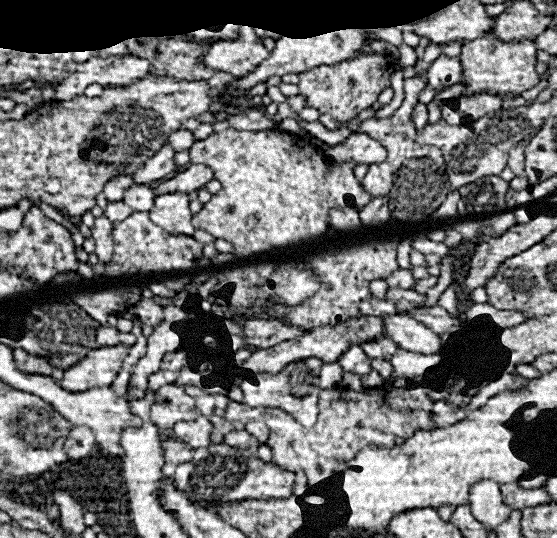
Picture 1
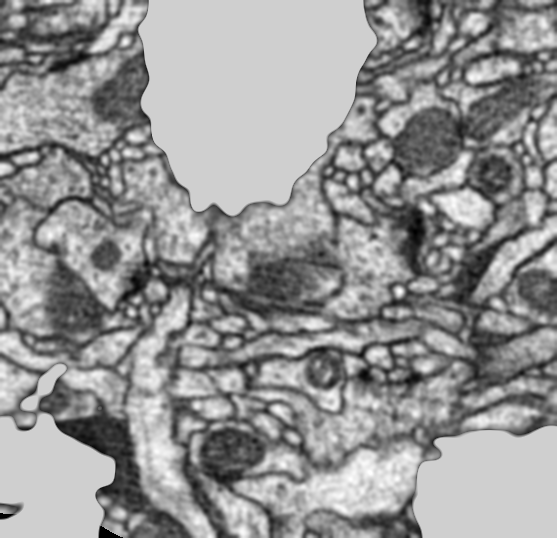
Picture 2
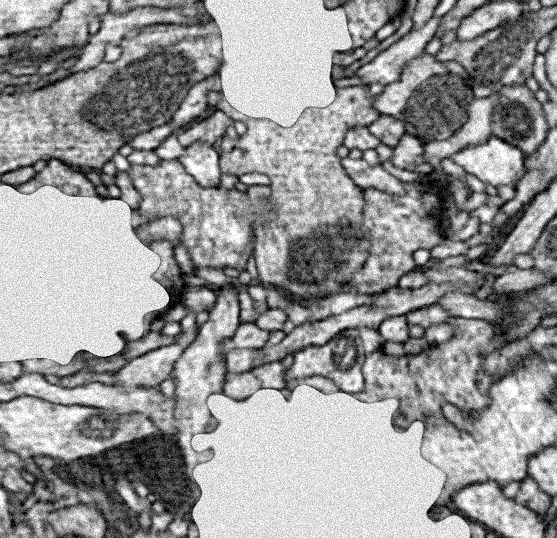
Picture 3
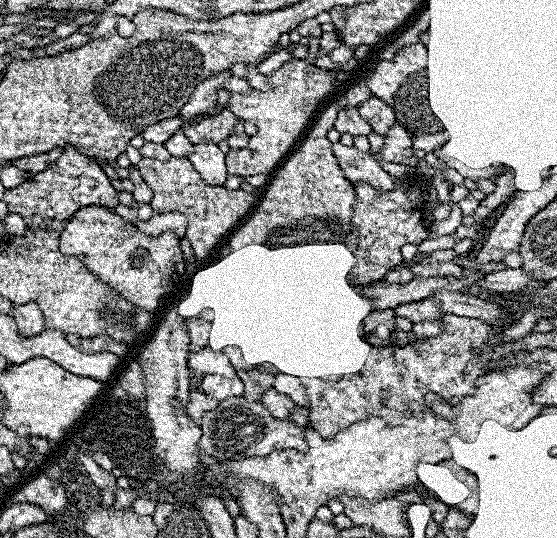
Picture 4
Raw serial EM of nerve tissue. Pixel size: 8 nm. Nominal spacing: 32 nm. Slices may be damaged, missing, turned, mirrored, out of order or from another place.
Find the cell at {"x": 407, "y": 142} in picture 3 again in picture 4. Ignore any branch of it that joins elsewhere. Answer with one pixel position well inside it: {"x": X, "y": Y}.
{"x": 400, "y": 149}

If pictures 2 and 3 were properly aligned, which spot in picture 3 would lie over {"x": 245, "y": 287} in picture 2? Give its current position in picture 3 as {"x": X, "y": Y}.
{"x": 286, "y": 277}

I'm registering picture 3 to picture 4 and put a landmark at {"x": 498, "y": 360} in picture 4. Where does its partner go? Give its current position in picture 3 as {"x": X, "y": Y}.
{"x": 506, "y": 364}

